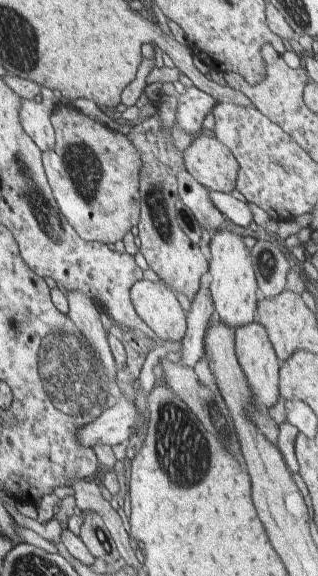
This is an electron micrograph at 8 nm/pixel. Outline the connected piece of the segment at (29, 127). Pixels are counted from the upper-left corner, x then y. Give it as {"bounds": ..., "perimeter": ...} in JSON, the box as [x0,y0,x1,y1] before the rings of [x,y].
{"bounds":[20,99,55,153],"perimeter":[[[23,99],[20,120],[26,134],[43,153],[54,148],[55,130],[51,123],[51,112],[42,103]]]}

